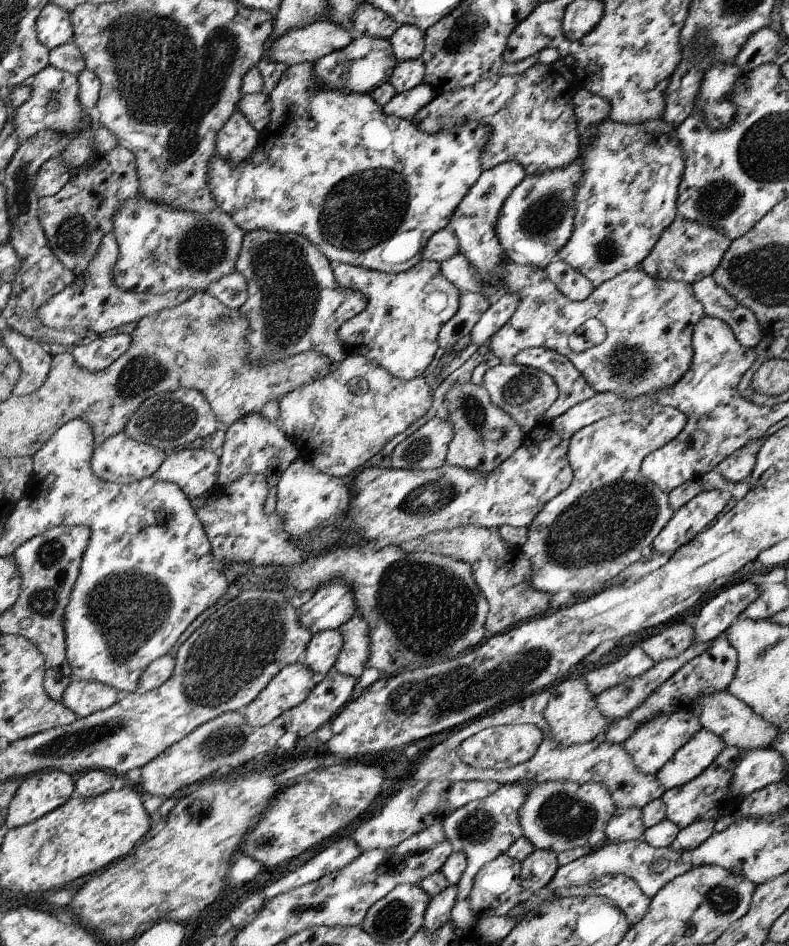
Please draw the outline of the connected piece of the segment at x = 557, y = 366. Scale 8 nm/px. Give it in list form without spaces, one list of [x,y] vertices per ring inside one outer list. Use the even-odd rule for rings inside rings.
[[[530,347],[519,352],[512,360],[519,365],[549,374],[557,384],[559,395],[548,409],[547,421],[557,419],[573,406],[592,398],[597,392],[590,386],[566,355],[544,347]]]

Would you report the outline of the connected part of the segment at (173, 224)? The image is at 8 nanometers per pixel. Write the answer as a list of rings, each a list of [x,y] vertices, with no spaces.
[[[141,194],[125,202],[119,217],[116,217],[114,231],[117,232],[121,246],[121,258],[115,270],[117,283],[129,291],[153,295],[180,289],[194,289],[195,292],[206,291],[208,285],[236,272],[243,238],[246,236],[245,230],[220,208],[207,213],[179,211],[166,204],[148,201]]]

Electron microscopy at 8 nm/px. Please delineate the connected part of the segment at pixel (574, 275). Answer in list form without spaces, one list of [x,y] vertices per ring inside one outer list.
[[[552,260],[545,269],[548,278],[556,285],[556,288],[572,302],[585,301],[595,289],[587,276],[563,260]]]

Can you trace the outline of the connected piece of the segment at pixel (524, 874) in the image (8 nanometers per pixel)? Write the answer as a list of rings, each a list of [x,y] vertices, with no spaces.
[[[535,849],[535,852],[522,862],[520,873],[523,890],[530,890],[535,893],[553,879],[558,870],[557,853],[552,849]]]

